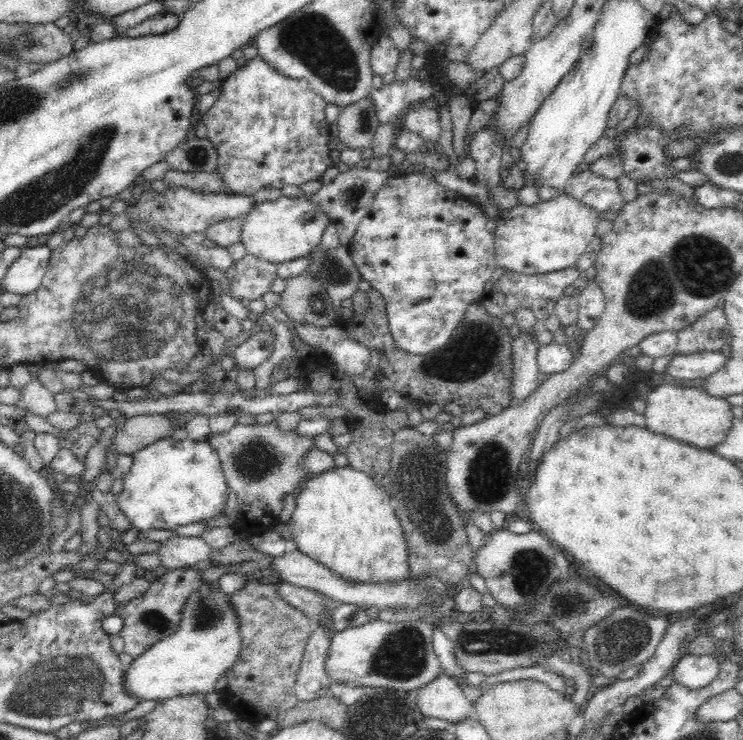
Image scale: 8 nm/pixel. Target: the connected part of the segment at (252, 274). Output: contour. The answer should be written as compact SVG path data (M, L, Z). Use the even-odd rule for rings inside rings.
M247 254L236 262L236 271L228 282L226 294L247 303L270 291L270 284L278 277L278 265Z

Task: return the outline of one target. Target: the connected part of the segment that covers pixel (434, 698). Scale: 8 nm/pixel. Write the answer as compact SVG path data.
M446 672L417 690L417 702L422 718L434 717L453 724L471 718L473 712L460 680Z

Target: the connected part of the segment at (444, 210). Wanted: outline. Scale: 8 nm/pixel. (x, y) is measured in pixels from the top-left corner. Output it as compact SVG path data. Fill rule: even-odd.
M425 173L394 174L388 178L382 189L376 194L369 214L362 218L356 233L346 246L360 276L368 282L370 288L382 295L385 306L384 311L388 316L391 338L398 348L402 348L402 350L410 354L428 354L428 352L432 352L436 348L442 348L461 324L468 306L481 298L485 284L492 278L493 272L497 268L493 234L486 230L488 220L490 219L484 216L479 206L471 198L465 198L457 192L441 186L434 177L430 177Z

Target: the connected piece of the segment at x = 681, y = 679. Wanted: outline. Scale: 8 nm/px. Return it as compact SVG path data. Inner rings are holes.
M685 654L673 666L670 677L676 679L677 684L682 684L691 690L708 686L715 680L722 670L722 664L714 654Z

